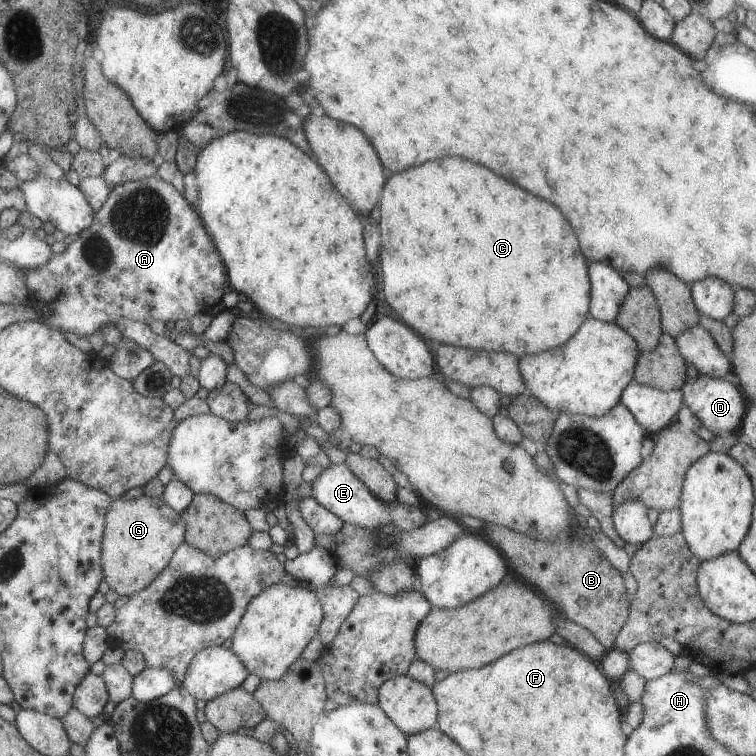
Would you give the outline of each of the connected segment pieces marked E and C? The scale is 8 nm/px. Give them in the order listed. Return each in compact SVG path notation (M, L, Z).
M332 463L327 469L322 469L322 472L317 474L317 477L311 482L311 486L313 497L326 510L336 514L344 523L350 523L360 528L380 528L387 524L394 524L396 531L409 531L420 528L429 520L423 506L411 507L400 502L387 505L380 502L346 463Z
M442 158L442 160L426 162L422 166L408 168L404 172L389 174L381 194L380 208L382 258L377 263L377 270L382 275L384 296L392 310L396 312L396 316L400 316L400 320L410 325L426 340L437 340L445 345L479 351L512 353L519 357L538 355L568 342L588 318L591 303L589 272L579 240L572 226L568 224L568 220L548 200L542 200L526 192L514 182L494 174L486 166L480 166L478 162L470 162L466 158Z

